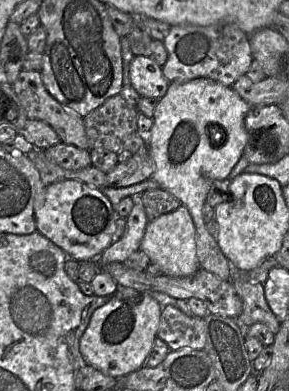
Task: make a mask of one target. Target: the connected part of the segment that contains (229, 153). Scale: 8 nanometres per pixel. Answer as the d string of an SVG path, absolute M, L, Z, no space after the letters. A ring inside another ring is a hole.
M201 77L185 82L170 82L166 94L159 99L155 108L152 117L153 125L148 135L148 148L154 162L152 179L187 207L196 228L199 266L224 281L231 280L231 263L221 252L216 239L206 229L206 223L202 220L202 208L213 182L227 179L234 166L243 156L247 143L245 117L251 108L232 87L225 86L210 78ZM211 129L220 131L221 138L223 135L220 143L213 142L210 134Z

